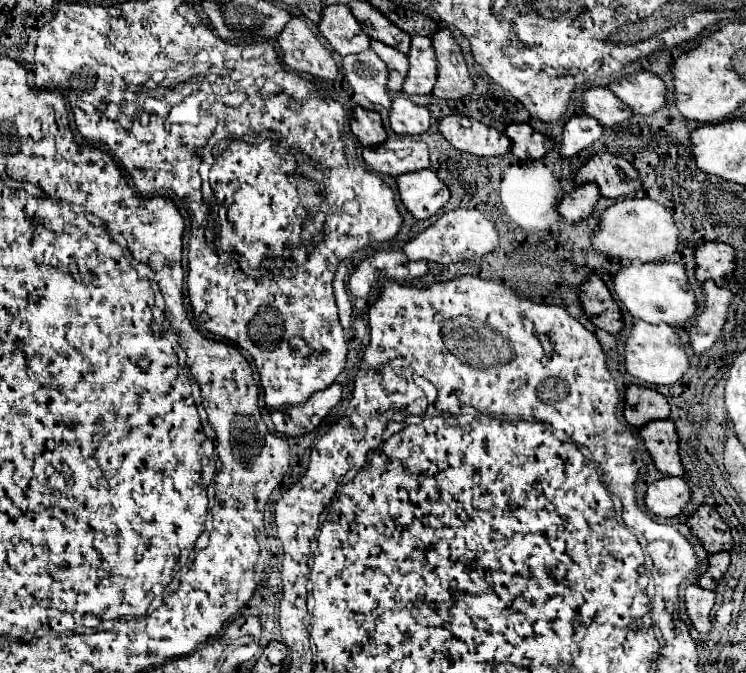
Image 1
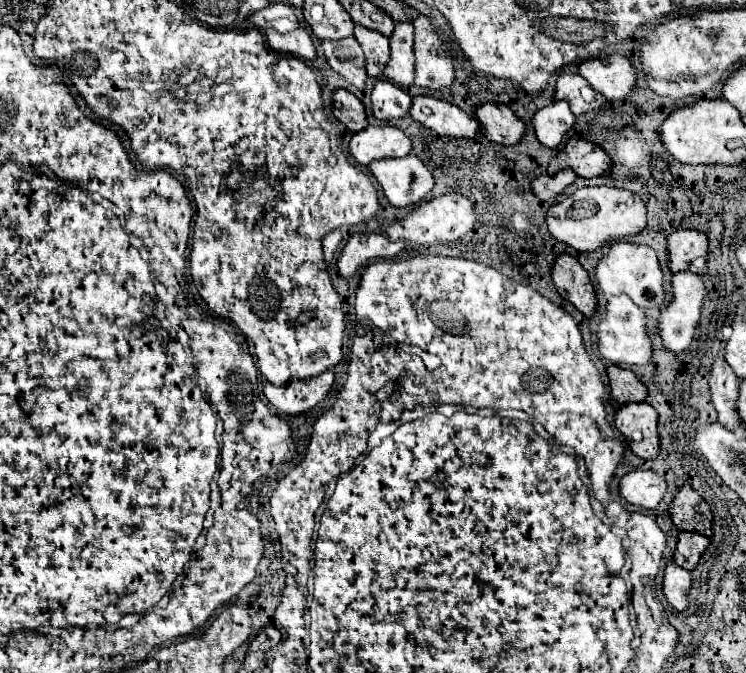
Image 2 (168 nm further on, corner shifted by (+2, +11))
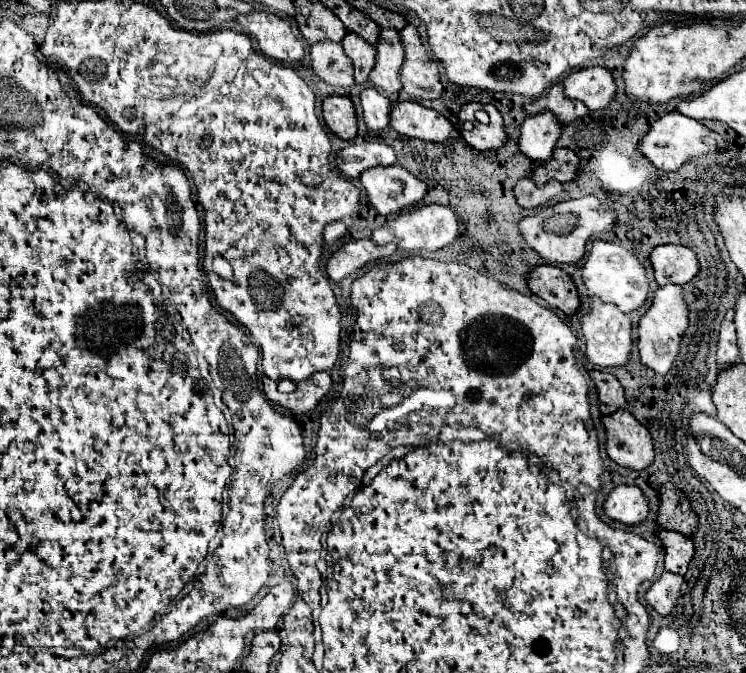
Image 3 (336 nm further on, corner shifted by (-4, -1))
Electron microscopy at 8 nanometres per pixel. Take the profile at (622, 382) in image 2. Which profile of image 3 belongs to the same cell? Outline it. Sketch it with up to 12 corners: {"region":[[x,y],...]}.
{"region":[[593,370],[603,416],[625,408],[625,388],[615,376]]}

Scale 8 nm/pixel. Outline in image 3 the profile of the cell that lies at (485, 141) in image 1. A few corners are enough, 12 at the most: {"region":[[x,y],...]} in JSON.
{"region":[[417,102],[393,104],[391,128],[427,142],[459,140],[449,118]]}

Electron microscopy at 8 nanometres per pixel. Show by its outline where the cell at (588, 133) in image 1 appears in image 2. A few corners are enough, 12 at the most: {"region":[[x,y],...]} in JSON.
{"region":[[565,100],[537,110],[537,140],[555,150],[575,116]]}

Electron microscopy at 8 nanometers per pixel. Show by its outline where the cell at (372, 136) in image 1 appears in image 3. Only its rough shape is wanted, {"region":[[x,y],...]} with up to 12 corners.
{"region":[[327,96],[323,118],[343,140],[357,138],[357,114],[347,96]]}

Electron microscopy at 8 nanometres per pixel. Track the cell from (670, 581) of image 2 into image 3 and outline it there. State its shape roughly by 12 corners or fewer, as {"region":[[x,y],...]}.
{"region":[[663,572],[647,592],[647,604],[669,616],[683,578]]}

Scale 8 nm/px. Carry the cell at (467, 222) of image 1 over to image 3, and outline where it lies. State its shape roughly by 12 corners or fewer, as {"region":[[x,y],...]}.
{"region":[[427,204],[377,228],[371,240],[401,250],[457,242],[457,216]]}

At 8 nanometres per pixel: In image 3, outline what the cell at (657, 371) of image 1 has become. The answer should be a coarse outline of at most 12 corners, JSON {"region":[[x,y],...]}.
{"region":[[591,298],[581,318],[585,354],[603,368],[627,366],[631,320]]}

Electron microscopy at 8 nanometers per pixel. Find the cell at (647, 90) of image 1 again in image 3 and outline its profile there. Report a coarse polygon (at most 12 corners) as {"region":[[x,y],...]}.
{"region":[[607,68],[571,72],[565,96],[589,110],[607,108],[617,84]]}

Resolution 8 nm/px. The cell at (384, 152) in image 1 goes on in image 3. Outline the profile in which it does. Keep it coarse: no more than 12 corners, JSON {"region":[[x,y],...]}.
{"region":[[359,142],[337,156],[339,170],[359,178],[373,166],[391,166],[389,144]]}

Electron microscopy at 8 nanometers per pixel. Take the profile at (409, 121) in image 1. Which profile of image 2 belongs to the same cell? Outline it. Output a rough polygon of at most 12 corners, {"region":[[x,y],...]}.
{"region":[[387,80],[371,92],[377,120],[409,114],[411,96]]}

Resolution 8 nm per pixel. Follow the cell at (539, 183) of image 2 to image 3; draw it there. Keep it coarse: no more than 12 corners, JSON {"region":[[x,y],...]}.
{"region":[[531,178],[513,188],[517,204],[537,210],[565,190],[563,182],[549,180],[537,188]]}

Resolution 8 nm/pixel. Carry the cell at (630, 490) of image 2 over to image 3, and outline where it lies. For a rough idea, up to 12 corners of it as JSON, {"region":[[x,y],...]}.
{"region":[[617,486],[605,514],[623,524],[641,524],[649,502],[637,486]]}

